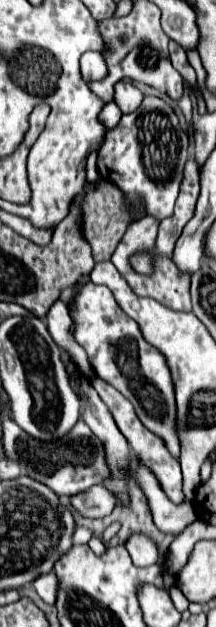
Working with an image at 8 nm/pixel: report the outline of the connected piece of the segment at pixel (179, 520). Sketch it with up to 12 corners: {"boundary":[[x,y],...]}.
{"boundary":[[141,465],[141,489],[159,531],[177,535],[197,519],[191,503],[171,503]]}

